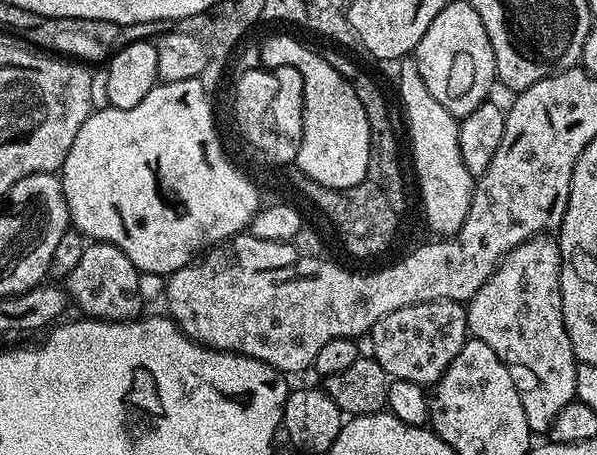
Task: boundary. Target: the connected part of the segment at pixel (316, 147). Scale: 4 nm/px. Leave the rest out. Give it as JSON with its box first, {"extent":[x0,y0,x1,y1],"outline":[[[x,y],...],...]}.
{"extent":[258,34,369,190],"outline":[[[275,34],[263,42],[258,60],[264,67],[288,66],[299,73],[298,81],[303,89],[303,132],[298,139],[298,173],[309,176],[317,184],[344,190],[368,181],[369,175],[369,120],[357,92],[333,69],[317,49],[310,50],[303,42],[287,34]]]}

